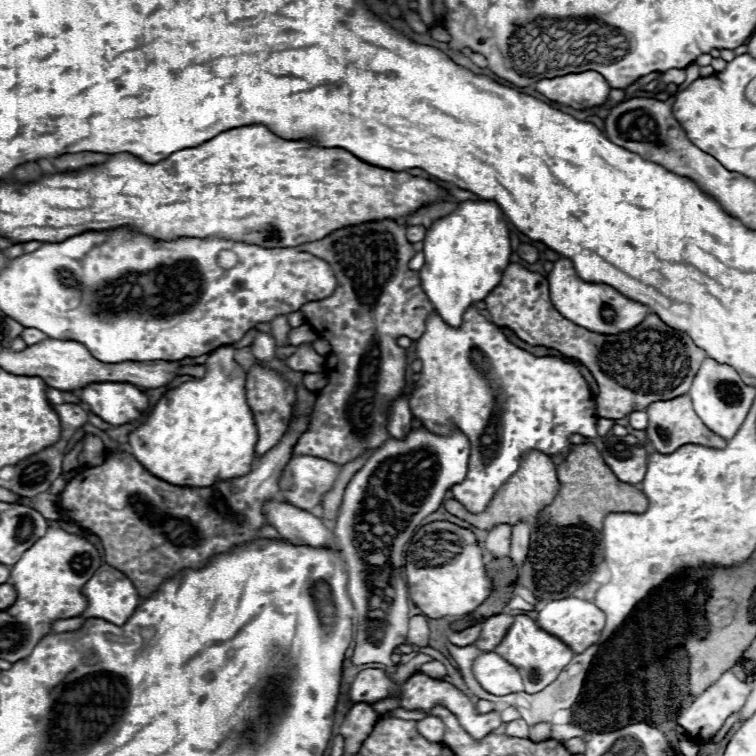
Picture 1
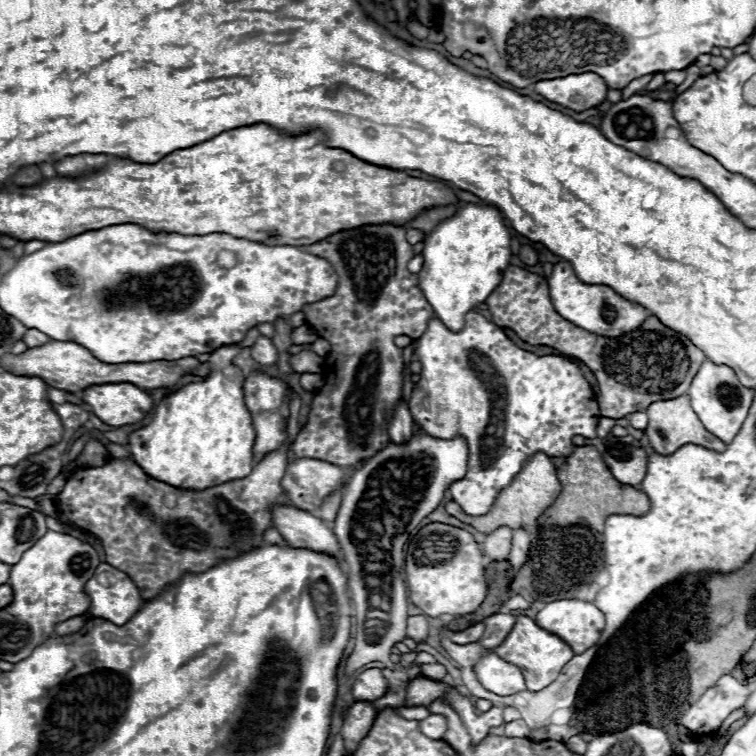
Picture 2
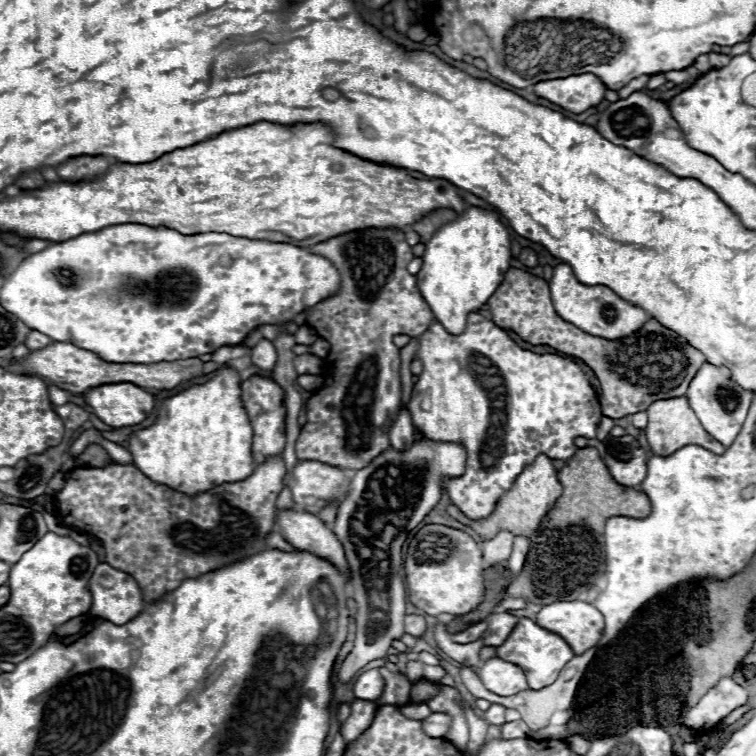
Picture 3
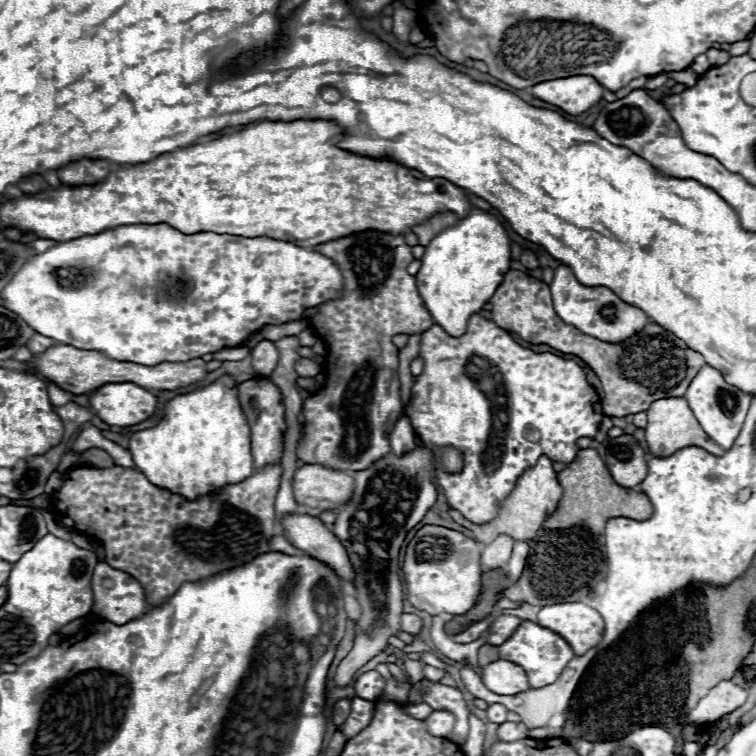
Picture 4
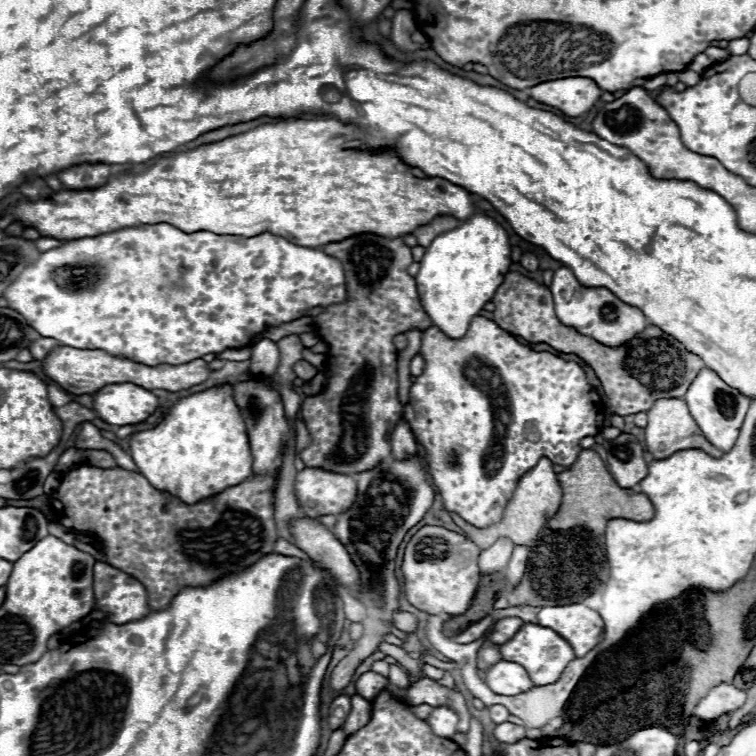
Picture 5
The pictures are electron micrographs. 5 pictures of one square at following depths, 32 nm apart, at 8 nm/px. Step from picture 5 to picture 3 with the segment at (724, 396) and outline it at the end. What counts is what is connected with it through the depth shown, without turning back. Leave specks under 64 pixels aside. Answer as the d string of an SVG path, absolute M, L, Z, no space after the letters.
M704 362L704 366L698 370L696 378L692 378L686 398L688 398L688 404L692 406L696 418L704 426L704 430L708 430L708 434L714 440L718 440L724 448L728 448L734 442L736 434L740 432L740 428L746 420L746 414L748 414L754 394L748 390L742 390L738 384L730 382L730 370L716 368L712 364Z

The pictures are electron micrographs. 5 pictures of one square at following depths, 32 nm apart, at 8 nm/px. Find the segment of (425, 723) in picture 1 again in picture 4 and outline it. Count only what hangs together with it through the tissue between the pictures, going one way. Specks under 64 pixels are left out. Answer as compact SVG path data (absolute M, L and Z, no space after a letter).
M434 710L424 722L426 722L432 736L448 738L448 734L452 734L452 730L454 730L456 716L452 712L448 712L448 710Z

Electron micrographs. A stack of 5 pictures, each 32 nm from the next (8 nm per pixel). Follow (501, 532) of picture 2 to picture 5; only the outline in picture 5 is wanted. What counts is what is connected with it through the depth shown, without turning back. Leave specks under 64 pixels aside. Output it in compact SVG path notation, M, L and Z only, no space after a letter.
M500 538L496 544L492 544L490 548L480 552L478 558L478 566L482 574L498 574L506 568L510 556L512 556L514 544L508 538Z

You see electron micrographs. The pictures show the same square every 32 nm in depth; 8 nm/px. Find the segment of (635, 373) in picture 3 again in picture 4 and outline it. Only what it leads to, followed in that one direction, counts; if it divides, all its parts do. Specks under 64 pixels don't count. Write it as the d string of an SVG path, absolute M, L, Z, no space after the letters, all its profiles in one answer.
M508 270L504 274L504 282L490 298L490 304L494 316L492 320L500 328L518 334L526 342L548 344L554 350L576 354L578 358L582 358L602 382L602 410L606 416L628 416L636 412L646 412L648 406L652 406L652 402L660 398L682 398L692 378L704 366L704 358L698 352L686 348L682 340L654 322L650 322L648 326L644 326L642 332L620 344L606 344L588 334L582 334L556 316L548 284L530 278L520 270Z

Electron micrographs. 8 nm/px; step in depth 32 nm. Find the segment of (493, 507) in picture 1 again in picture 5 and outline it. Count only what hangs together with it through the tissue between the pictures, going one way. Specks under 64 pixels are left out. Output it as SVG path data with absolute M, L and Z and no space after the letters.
M540 458L540 462L520 478L518 488L516 488L512 500L506 504L504 516L496 526L480 530L480 528L474 528L472 524L464 522L458 514L452 514L452 520L464 530L466 538L476 542L476 546L482 550L492 546L492 542L496 542L498 538L510 538L516 546L532 546L538 538L538 532L544 528L544 524L550 518L554 518L554 514L560 510L560 504L562 504L562 488L556 480L556 472L552 466L554 464L548 458Z

